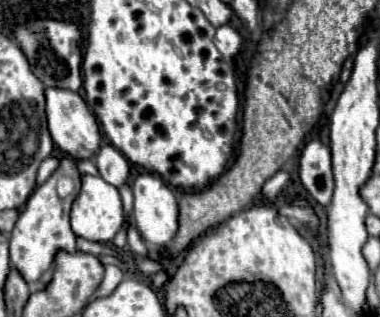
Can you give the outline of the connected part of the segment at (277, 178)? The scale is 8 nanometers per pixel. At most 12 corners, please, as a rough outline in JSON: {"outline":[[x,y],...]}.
{"outline":[[277,171],[265,185],[263,197],[275,199],[289,181],[287,171]]}

